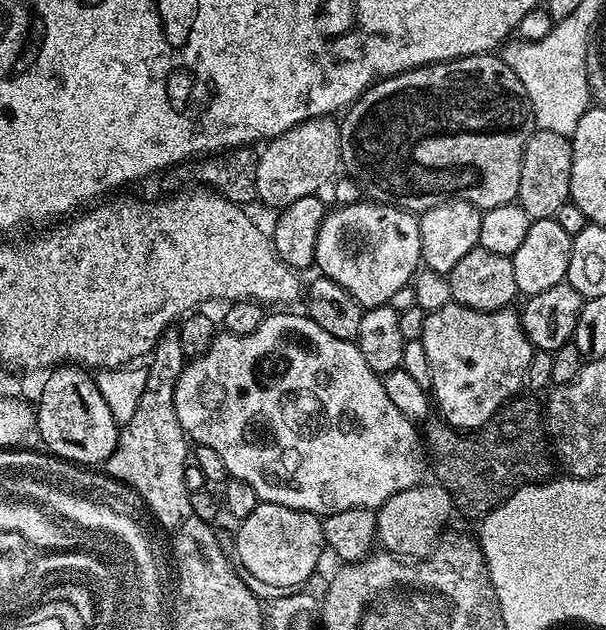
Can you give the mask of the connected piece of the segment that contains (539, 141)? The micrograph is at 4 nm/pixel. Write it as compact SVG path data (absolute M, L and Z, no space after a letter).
M537 128L526 142L526 150L522 154L522 178L518 178L518 194L516 200L526 210L532 221L550 220L556 217L558 210L569 203L570 166L572 165L572 142L569 137L554 134L554 130Z

